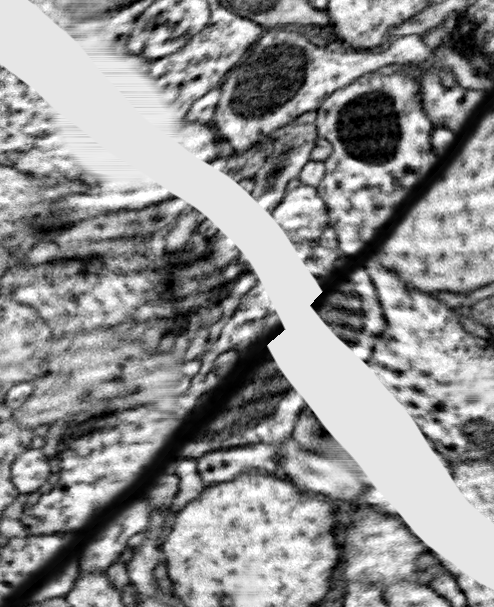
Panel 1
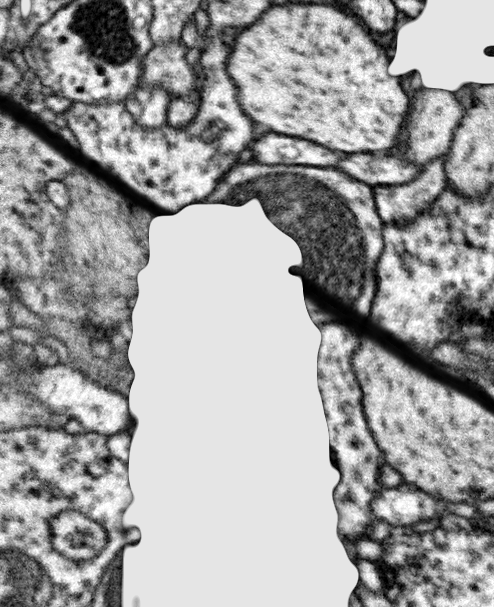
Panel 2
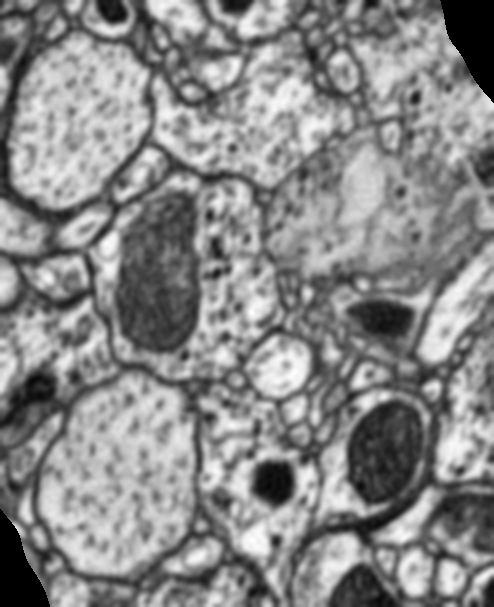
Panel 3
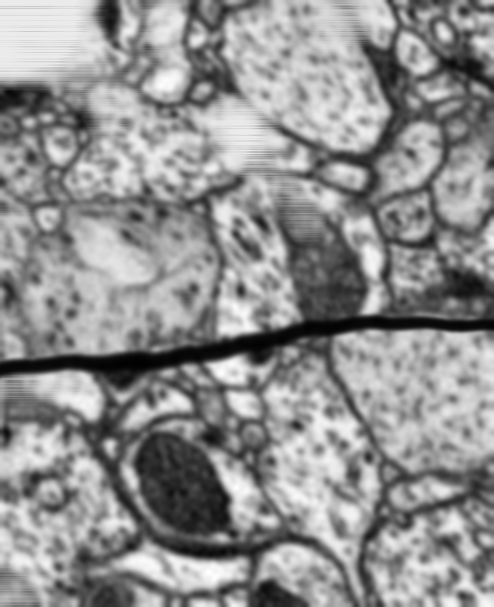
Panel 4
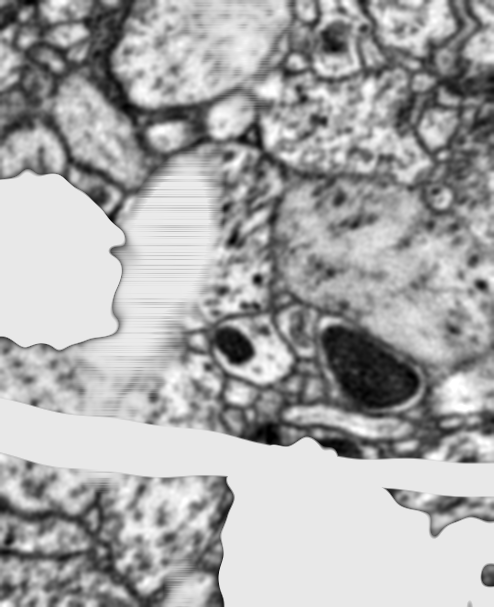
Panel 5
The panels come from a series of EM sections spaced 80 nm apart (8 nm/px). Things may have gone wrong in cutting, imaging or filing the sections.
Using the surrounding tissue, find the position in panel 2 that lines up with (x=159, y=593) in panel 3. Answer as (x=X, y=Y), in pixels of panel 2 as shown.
(x=462, y=518)

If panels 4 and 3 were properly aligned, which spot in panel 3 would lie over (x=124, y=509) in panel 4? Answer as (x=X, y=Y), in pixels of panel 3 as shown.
(x=444, y=442)

